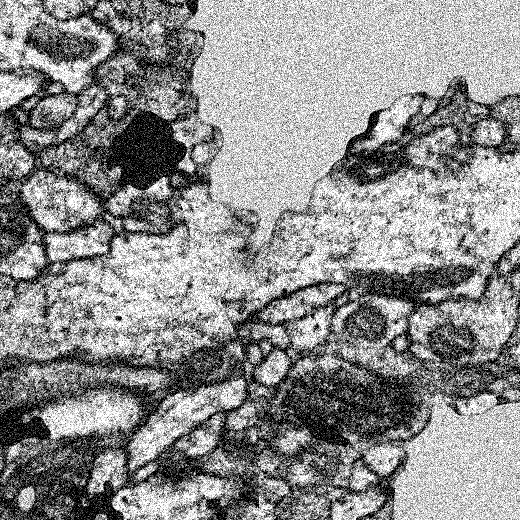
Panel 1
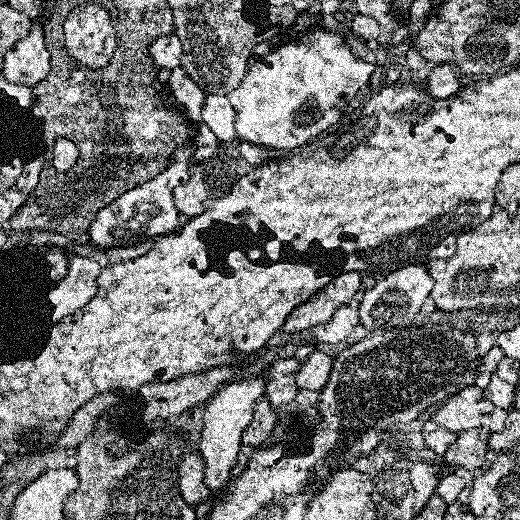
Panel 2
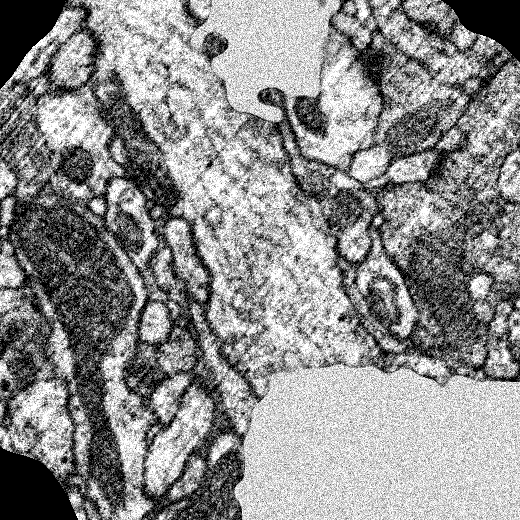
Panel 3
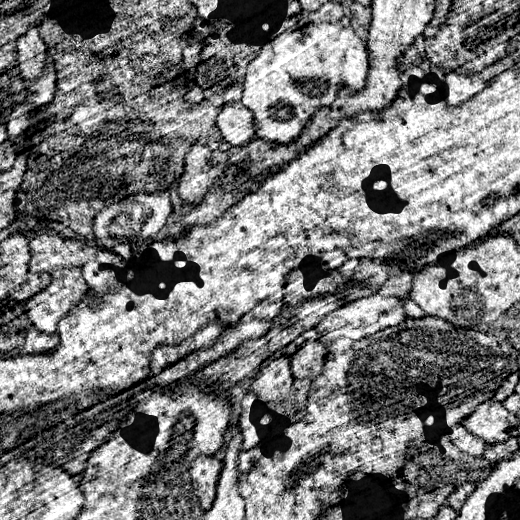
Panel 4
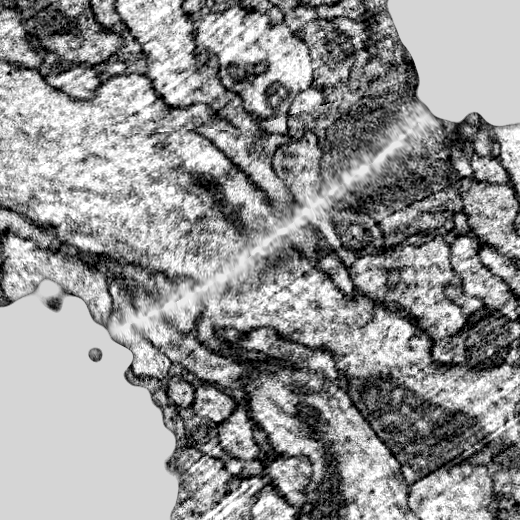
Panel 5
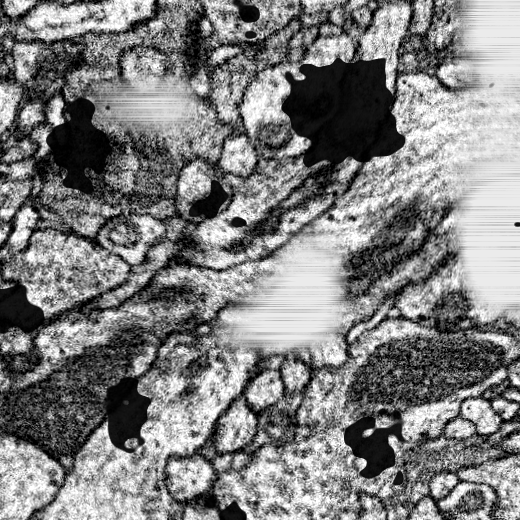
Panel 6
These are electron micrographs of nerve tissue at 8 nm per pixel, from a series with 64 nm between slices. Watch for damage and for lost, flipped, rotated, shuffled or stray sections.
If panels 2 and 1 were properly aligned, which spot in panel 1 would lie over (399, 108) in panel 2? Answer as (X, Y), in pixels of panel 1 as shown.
(443, 147)

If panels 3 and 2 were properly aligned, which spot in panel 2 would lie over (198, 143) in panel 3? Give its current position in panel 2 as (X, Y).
(377, 199)

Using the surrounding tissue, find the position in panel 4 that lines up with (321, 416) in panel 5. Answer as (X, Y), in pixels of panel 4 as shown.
(175, 420)

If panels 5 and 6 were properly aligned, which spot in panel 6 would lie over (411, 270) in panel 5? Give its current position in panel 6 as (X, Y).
(64, 259)

